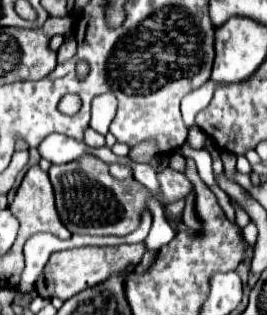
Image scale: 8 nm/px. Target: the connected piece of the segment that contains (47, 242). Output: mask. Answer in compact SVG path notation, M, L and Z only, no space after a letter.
M35 234L25 248L25 270L21 276L21 282L17 286L19 292L29 292L35 288L37 278L43 272L45 262L49 260L49 256L57 250L63 248L77 248L77 246L87 246L83 244L81 236L71 236L69 240L61 240L53 234Z

